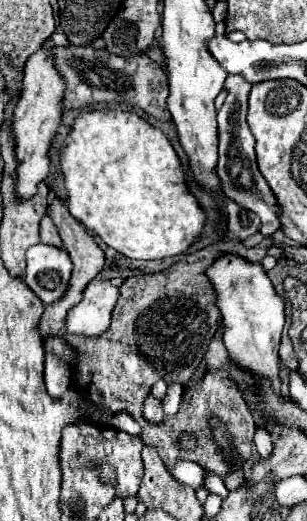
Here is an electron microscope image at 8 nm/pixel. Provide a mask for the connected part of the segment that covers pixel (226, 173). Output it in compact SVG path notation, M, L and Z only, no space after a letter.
M229 74L223 90L227 92L225 104L217 114L219 120L219 164L217 174L221 178L221 188L225 196L237 204L255 204L253 210L261 218L261 234L265 238L273 236L279 230L279 216L277 216L277 202L273 200L273 192L269 190L269 184L261 176L257 162L255 162L255 138L247 126L247 96L251 90L251 84L243 76Z

